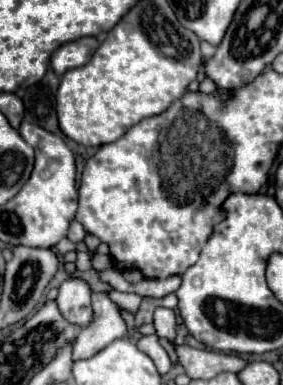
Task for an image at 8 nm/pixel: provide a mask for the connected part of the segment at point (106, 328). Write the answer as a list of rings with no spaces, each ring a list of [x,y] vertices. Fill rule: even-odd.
[[[93,292],[93,320],[81,328],[73,344],[73,360],[89,358],[117,338],[129,334],[127,322],[123,320],[121,306],[115,304],[107,292]]]

